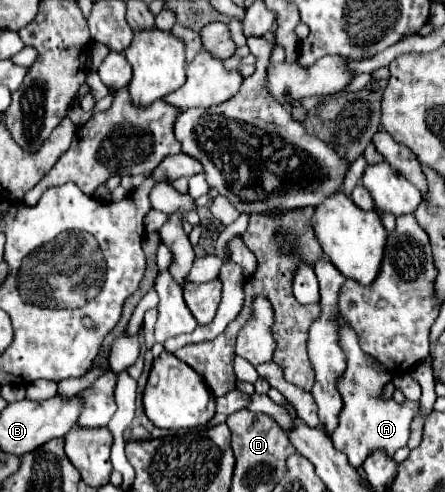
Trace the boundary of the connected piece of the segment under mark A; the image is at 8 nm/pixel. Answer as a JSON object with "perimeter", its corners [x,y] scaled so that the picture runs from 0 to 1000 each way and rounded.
{"perimeter":[[[764,644],[764,693],[769,709],[782,726],[782,746],[773,762],[760,766],[755,791],[769,807],[769,835],[760,848],[760,864],[751,880],[742,884],[751,913],[769,917],[782,929],[782,941],[804,953],[840,917],[867,917],[872,929],[881,929],[899,909],[912,909],[921,888],[921,864],[930,848],[944,839],[944,815],[908,815],[890,819],[885,811],[863,811],[858,795],[872,774],[881,774],[881,758],[849,738],[840,726],[813,717],[804,705],[804,685],[791,677],[791,669],[773,657]]]}

